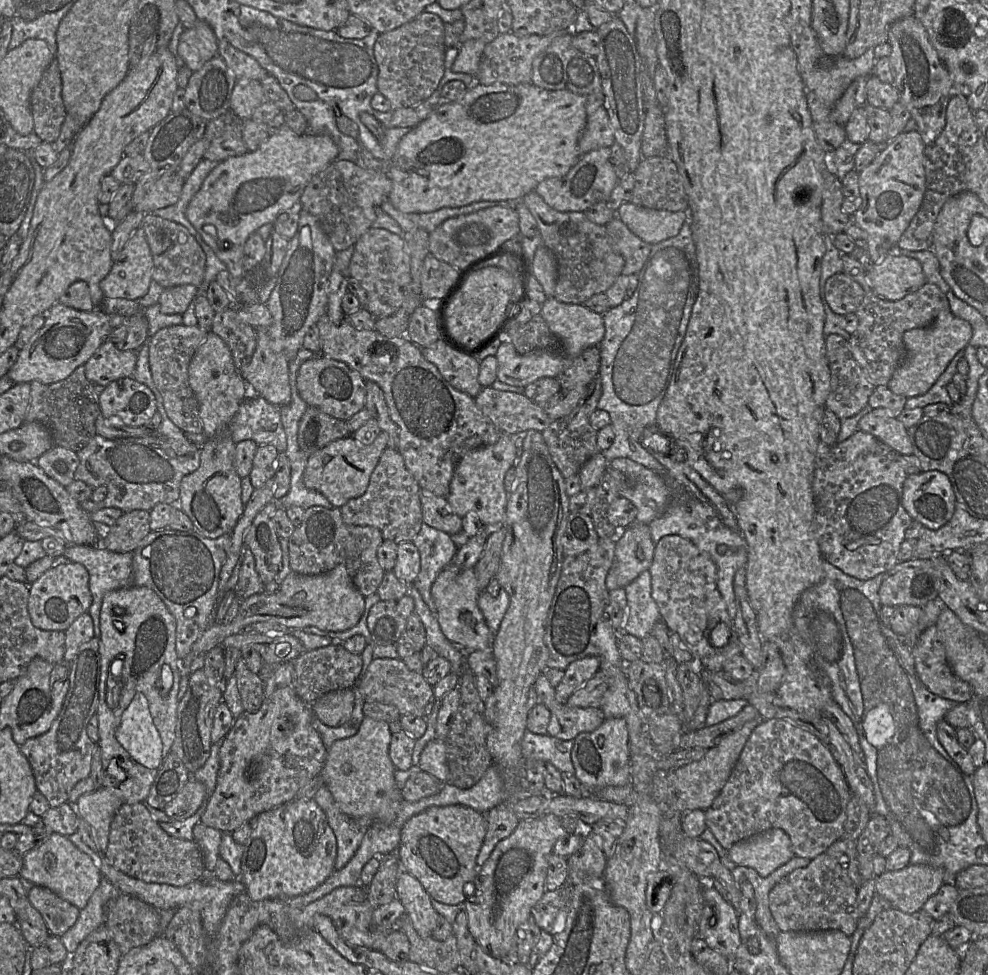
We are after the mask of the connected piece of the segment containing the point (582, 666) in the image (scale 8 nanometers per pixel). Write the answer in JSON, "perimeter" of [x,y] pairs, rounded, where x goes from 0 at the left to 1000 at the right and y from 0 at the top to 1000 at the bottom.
{"perimeter":[[[594,673],[579,679],[572,687],[570,696],[562,706],[563,718],[573,722],[581,709],[607,687],[607,682],[608,678],[603,673]]]}

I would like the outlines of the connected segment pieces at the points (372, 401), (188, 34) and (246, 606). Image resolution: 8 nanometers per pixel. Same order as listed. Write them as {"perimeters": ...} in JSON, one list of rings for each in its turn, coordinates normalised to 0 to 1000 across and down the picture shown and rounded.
{"perimeters":[[[[370,391],[369,403],[369,418],[374,423],[377,429],[383,433],[386,442],[392,444],[392,457],[403,461],[403,438],[395,428],[388,401],[380,392]]],[[[200,19],[195,28],[187,29],[182,36],[179,52],[187,67],[196,74],[221,55],[221,40],[216,29],[209,22]]],[[[348,578],[321,590],[308,590],[296,586],[279,607],[266,606],[249,613],[233,639],[214,639],[195,661],[191,672],[185,676],[180,675],[180,688],[183,693],[192,693],[192,681],[199,673],[224,663],[228,654],[247,647],[259,638],[274,637],[293,645],[319,642],[330,647],[349,647],[363,638],[368,626],[369,611],[357,598]]]]}

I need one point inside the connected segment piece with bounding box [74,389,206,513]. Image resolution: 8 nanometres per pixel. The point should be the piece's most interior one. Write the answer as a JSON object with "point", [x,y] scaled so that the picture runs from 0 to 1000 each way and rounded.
{"point":[141,485]}

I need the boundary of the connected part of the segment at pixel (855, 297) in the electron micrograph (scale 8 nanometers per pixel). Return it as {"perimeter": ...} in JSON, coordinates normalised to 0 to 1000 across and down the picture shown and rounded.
{"perimeter":[[[853,278],[838,285],[835,301],[839,314],[848,323],[865,321],[874,306],[872,293]]]}

